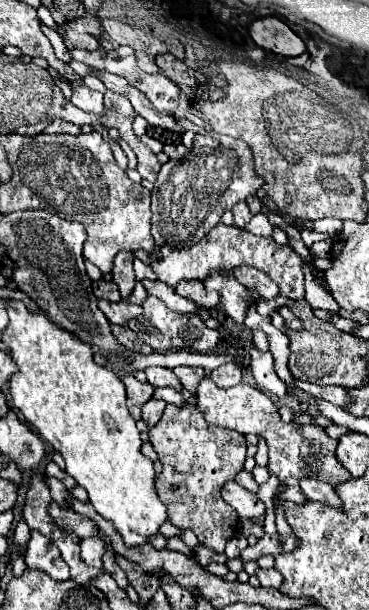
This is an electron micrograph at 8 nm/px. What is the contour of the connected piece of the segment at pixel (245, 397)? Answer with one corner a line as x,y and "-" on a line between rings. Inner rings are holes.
204,376
204,380
200,382
200,386
196,390
196,400
198,400
196,406
198,406
198,410
202,410
208,424
230,428
230,430
236,430
240,434
256,434
256,436
262,436
266,440
268,458
270,458
268,472
278,476
280,484
284,484
284,492
280,494
280,502
276,508
278,534
289,536
292,533
292,528
284,516
284,502
286,500
290,500
294,504
308,502
304,492
300,492
300,480
302,478
318,478
318,480
328,482
332,488
336,488
338,484
352,478
350,472
336,458
338,440
330,438
324,432
324,428
314,426
314,424
304,426
298,422
288,422
288,424
282,422
276,404
262,390
256,390
250,384
238,384
238,386
224,390
224,388
218,388
210,380
210,376

